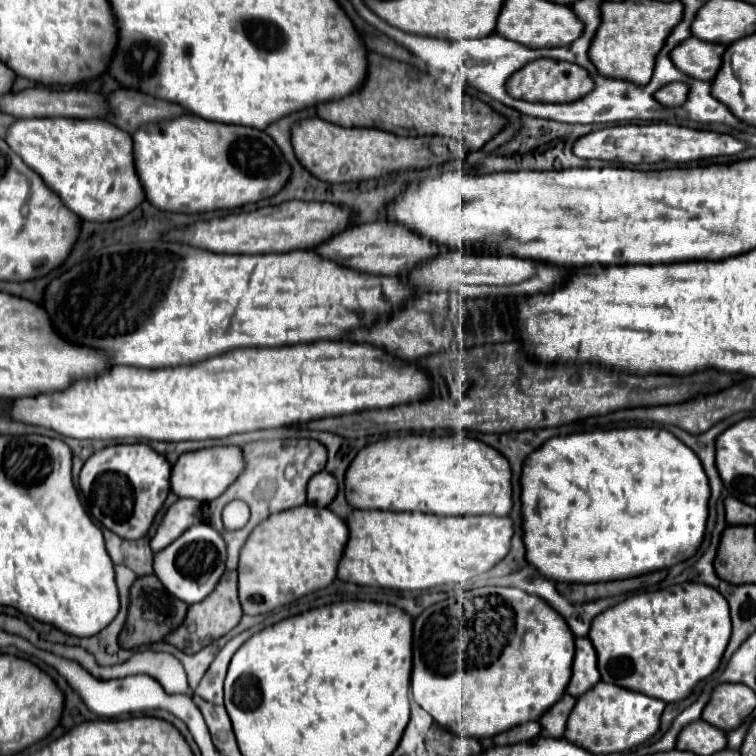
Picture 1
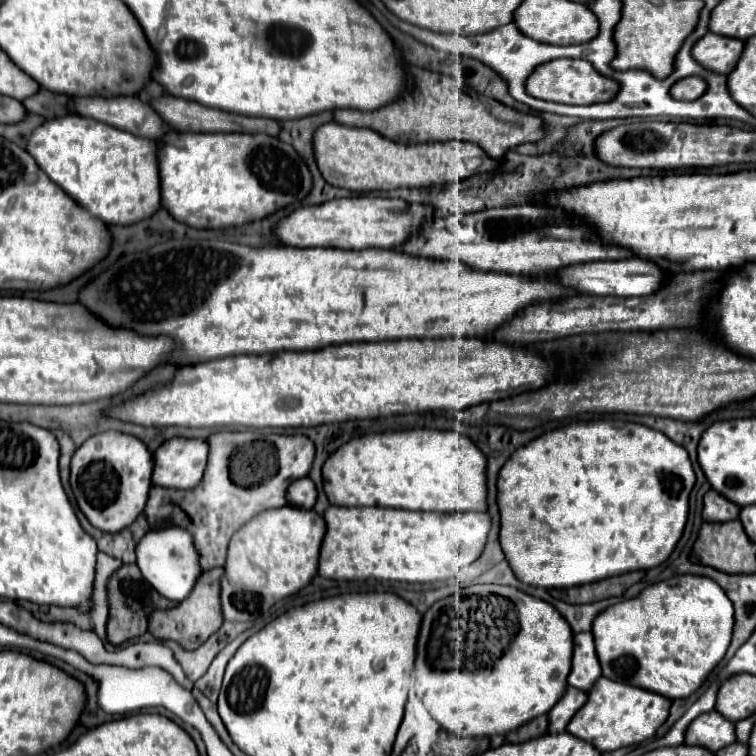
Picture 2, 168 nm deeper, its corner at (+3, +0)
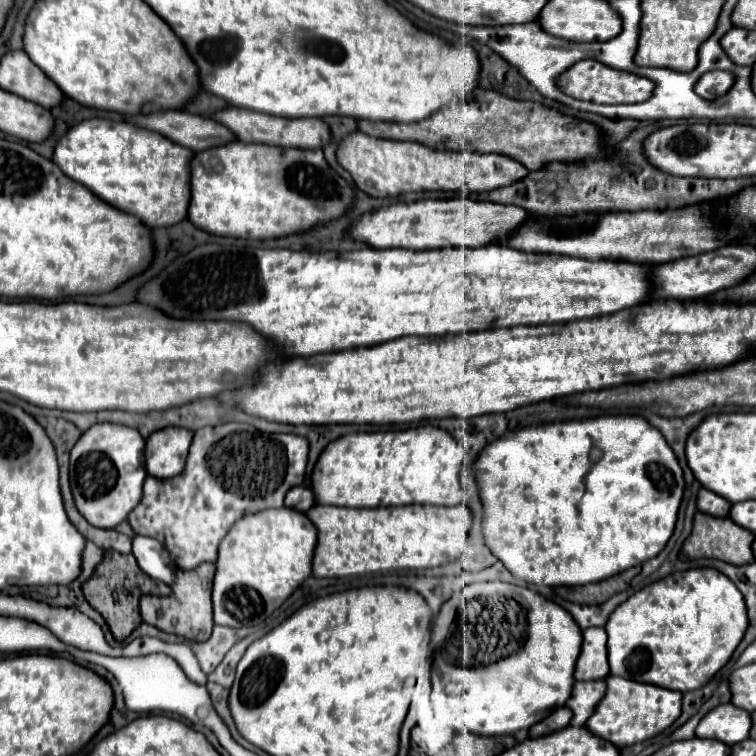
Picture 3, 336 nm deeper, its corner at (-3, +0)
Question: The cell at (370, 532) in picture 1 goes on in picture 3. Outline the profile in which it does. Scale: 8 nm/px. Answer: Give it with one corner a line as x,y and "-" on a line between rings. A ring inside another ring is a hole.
312,506
306,516
318,528
318,546
312,560
316,578
344,578
390,570
424,570
458,560
470,538
472,510
468,506
390,506
340,508

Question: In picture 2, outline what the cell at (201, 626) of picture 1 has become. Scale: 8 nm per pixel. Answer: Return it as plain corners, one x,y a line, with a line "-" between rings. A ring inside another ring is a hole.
222,568
204,570
186,600
182,600
178,606
174,606
170,610
154,610
148,616
150,634
158,640
176,640
184,648
198,648
200,644
204,644
224,622
222,614
220,614
220,604
218,604
222,572
224,572

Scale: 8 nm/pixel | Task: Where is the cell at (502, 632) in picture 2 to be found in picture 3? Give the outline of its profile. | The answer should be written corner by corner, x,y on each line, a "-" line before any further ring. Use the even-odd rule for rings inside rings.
480,582
480,584
470,584
456,592
448,602
442,604
434,628
432,628
432,706
438,716
448,720
448,724
458,730
458,732
472,732
480,736
502,736
502,734
512,734
518,730
526,730
532,724
544,720
548,712
560,708
566,704
572,686
574,686
574,666
580,654
582,646
582,630
580,626
572,620
570,612
566,612
562,606
546,600
540,596
536,590
526,588
526,586
516,586
508,582

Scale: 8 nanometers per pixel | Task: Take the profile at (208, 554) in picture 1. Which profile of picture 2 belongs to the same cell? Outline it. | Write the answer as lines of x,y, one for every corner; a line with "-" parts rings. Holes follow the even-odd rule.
174,526
162,528
158,532
150,530
144,534
144,538
136,544
136,566
140,568
144,580
152,584
154,590
158,590
158,594
176,602
184,600
190,594
198,576
202,574
192,536
186,530

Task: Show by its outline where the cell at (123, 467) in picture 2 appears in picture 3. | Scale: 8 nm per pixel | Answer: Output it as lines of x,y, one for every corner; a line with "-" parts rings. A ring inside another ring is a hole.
96,424
86,430
70,454
70,486
76,500
76,508
80,514
96,528
116,528
120,522
128,518
128,514
140,504
142,500
142,486
148,476
144,468
144,448
146,440
140,436
138,430
120,426
120,424

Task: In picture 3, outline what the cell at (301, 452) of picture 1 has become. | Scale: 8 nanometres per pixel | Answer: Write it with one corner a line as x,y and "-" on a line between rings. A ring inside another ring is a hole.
230,422
230,424
220,424
220,426
206,426
206,428
200,428
194,434
194,440
192,440
192,446
190,446
190,454
188,454
188,460
186,460
184,474
174,476
170,480
156,480
156,478
148,476
146,482
144,482
144,496
142,496
140,504
132,510
132,514
128,516
128,520
130,520
130,524
132,524
132,528
134,528
136,534
142,534
142,536
150,536
150,538
160,540
170,550
174,564
180,564
182,570
194,570
202,562
216,562
220,542
224,540
224,536
228,534
228,530
232,528
232,524
238,522
242,516
254,514
254,512
260,512
260,510
266,510
266,508
282,508
284,506
286,492
290,488
294,488
294,486
304,484
306,466
308,466
308,440
304,436
296,436
296,434
266,434
266,432
256,430
250,424
240,424
240,422

